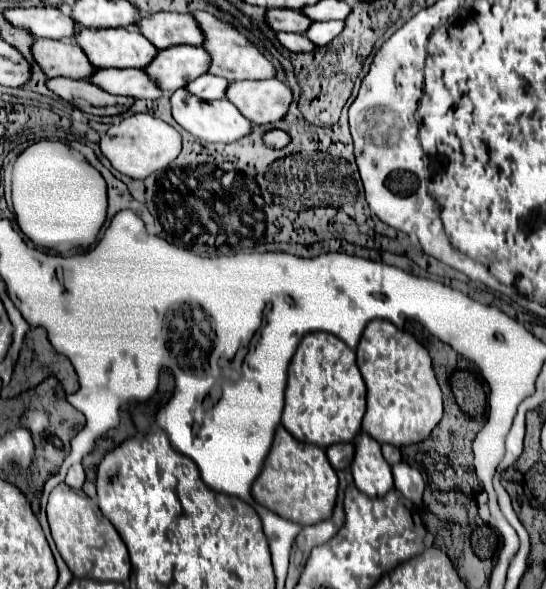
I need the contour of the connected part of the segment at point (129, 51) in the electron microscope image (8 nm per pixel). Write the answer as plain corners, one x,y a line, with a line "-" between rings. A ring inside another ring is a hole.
82,28
74,40
82,46
88,60
100,68
144,68
158,54
158,48
152,46
152,42
148,42
144,34
136,32
134,28
104,28
98,32

